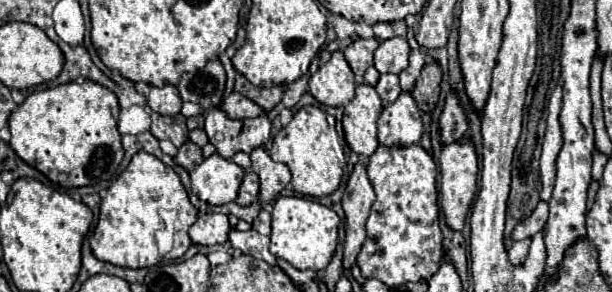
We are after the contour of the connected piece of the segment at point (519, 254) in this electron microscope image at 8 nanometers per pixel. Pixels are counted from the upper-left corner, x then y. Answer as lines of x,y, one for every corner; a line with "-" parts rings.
526,238
526,240
522,240
522,242
516,242
516,244
512,244
510,246
510,252
508,252
508,260
514,264
514,266
520,266
524,260
526,260
526,256
528,256
528,248
530,248
530,238

